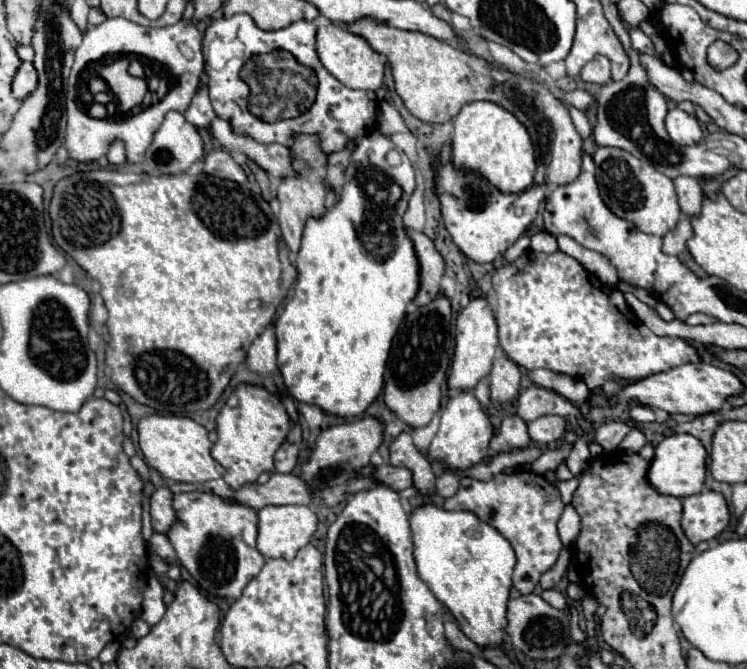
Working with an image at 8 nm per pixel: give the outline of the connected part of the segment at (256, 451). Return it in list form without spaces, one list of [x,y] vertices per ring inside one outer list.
[[[237,385],[217,417],[217,443],[211,449],[215,461],[225,467],[225,483],[237,491],[257,481],[261,473],[275,473],[273,455],[293,429],[279,397],[257,385]]]

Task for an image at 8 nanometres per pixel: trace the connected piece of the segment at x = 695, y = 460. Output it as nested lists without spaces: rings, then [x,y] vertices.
[[[689,433],[669,435],[655,447],[655,457],[649,467],[649,483],[655,491],[661,491],[663,495],[673,495],[673,497],[695,495],[703,489],[705,483],[705,471],[707,471],[705,461],[707,461],[707,451],[697,437]]]

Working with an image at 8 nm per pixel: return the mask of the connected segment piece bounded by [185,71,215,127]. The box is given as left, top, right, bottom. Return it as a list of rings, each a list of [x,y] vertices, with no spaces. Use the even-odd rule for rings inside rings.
[[[203,71],[201,75],[201,81],[199,81],[199,87],[193,95],[193,101],[189,105],[189,109],[185,111],[185,119],[189,123],[193,123],[195,127],[209,127],[211,121],[215,119],[215,111],[211,107],[211,101],[209,101],[209,91],[207,91],[207,73]]]

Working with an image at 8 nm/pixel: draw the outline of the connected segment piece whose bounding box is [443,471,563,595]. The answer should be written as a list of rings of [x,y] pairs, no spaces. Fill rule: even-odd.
[[[531,471],[529,481],[517,473],[499,473],[491,481],[477,481],[471,477],[461,477],[459,491],[445,499],[443,505],[447,511],[471,511],[487,525],[495,527],[515,549],[517,565],[513,571],[513,587],[519,589],[523,595],[533,593],[539,583],[539,577],[553,567],[557,561],[561,539],[557,535],[557,521],[563,511],[563,501],[559,489],[543,475],[535,475]],[[495,511],[495,517],[489,513]]]

